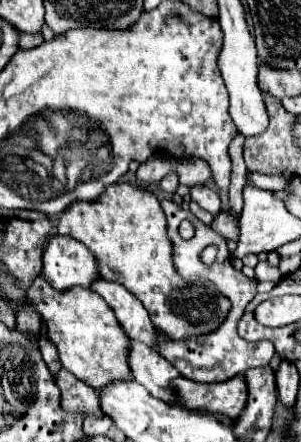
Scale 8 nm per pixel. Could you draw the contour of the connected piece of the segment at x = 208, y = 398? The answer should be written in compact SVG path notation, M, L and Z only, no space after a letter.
M239 374L237 378L229 378L229 382L199 384L189 382L187 378L177 378L173 384L177 396L181 398L181 404L187 410L227 414L231 418L237 418L247 402L247 382L243 374Z

